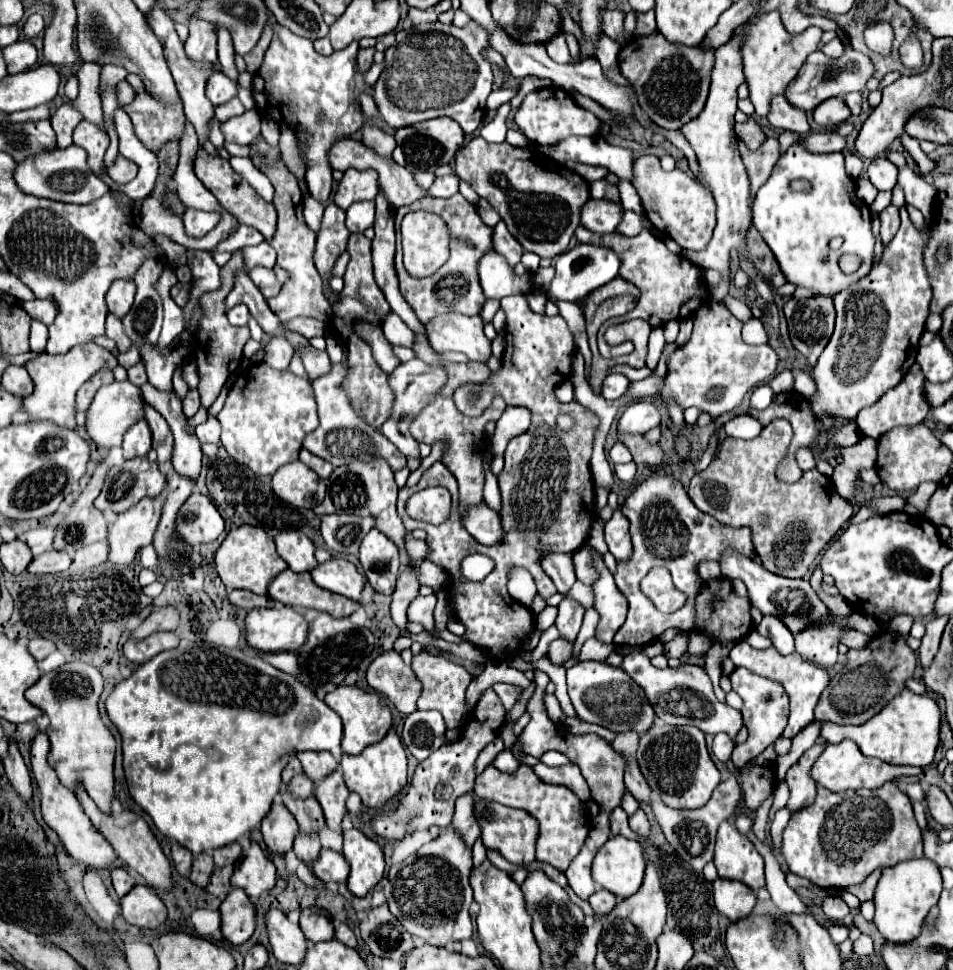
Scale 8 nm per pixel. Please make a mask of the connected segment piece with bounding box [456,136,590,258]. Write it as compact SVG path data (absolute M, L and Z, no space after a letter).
M480 136L472 138L456 154L456 174L498 210L508 230L522 244L522 248L538 254L540 258L556 258L566 252L574 230L580 226L580 210L590 198L590 186L584 178L556 162L552 164L552 160L542 152L536 152L532 148L514 148L508 142L490 144Z

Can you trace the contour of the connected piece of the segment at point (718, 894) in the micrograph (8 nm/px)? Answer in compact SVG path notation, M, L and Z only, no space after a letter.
M714 880L714 906L720 914L736 922L740 916L748 916L756 904L756 894L738 880Z

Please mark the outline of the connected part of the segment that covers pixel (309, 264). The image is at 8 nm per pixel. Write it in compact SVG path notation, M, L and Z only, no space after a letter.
M254 158L254 164L264 170L264 174L270 178L276 194L274 194L274 206L278 212L278 228L274 238L268 242L276 254L278 254L278 266L288 270L290 280L282 286L282 292L276 298L268 300L270 310L282 318L282 320L292 320L296 316L312 316L318 320L328 322L333 315L332 306L320 290L320 276L316 274L314 268L314 244L316 236L314 232L306 226L304 216L302 216L302 194L298 188L296 176L286 168L286 164L272 164L272 166L262 166L258 158Z

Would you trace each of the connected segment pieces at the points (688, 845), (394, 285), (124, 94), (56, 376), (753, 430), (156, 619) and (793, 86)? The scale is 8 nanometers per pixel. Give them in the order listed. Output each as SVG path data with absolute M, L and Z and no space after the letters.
M732 776L732 778L728 778L716 786L716 790L712 792L712 798L702 808L696 808L696 810L670 808L662 800L650 800L650 808L652 808L660 828L664 832L666 840L672 844L672 848L682 856L682 860L686 860L694 870L700 872L714 856L714 838L716 838L718 824L722 820L728 820L730 816L734 816L734 810L738 806L740 796L742 796L740 784Z
M382 190L374 202L376 202L376 220L374 220L376 236L372 240L372 258L374 258L376 284L384 292L392 312L396 312L408 324L408 328L412 328L414 332L420 330L424 334L424 326L418 322L416 314L412 314L412 308L404 302L398 290L398 278L394 272L394 210Z
M122 80L116 90L118 90L118 102L120 102L120 106L126 106L128 102L132 102L136 98L136 92L132 90L132 86L126 80Z
M94 342L88 344L80 344L74 346L72 350L68 350L66 354L60 356L50 356L50 354L40 354L32 360L26 362L26 370L34 382L34 392L22 400L22 410L28 414L30 422L38 422L38 420L50 420L60 428L76 428L76 420L74 420L74 398L78 388L90 380L98 370L108 368L114 370L118 366L116 358L112 352L96 346Z
M746 414L736 416L736 418L732 418L732 420L728 420L728 422L724 424L726 436L742 438L742 440L752 440L752 438L756 438L756 436L760 434L760 430L762 430L762 424L760 424L756 418L746 416Z
M166 606L166 608L152 612L136 630L130 632L130 638L132 640L144 640L154 632L176 630L176 626L178 626L178 610L172 606Z
M846 48L840 58L828 58L824 52L816 50L806 58L798 76L788 84L784 96L790 100L790 104L794 104L802 110L814 110L820 102L824 102L832 96L846 96L850 92L866 90L866 82L872 76L874 76L874 64L864 52Z

